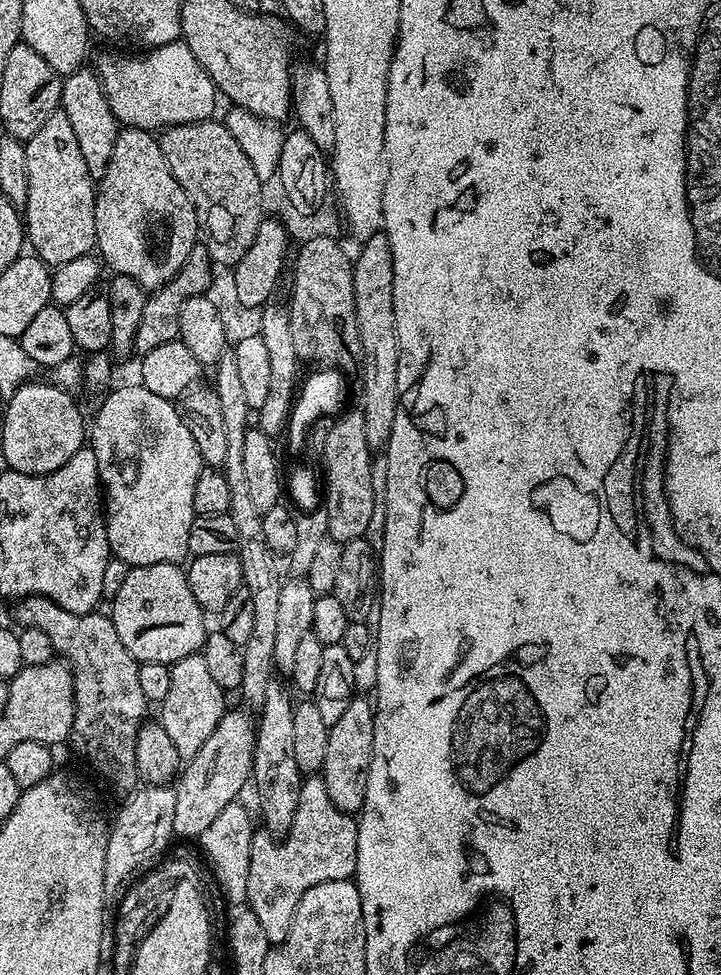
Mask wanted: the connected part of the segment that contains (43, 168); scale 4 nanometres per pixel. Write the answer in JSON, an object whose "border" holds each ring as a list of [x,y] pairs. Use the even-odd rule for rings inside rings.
{"border":[[[58,110],[46,118],[46,122],[42,122],[42,130],[24,144],[24,149],[28,197],[22,215],[31,251],[49,266],[74,262],[74,258],[89,255],[96,248],[96,188],[92,175],[86,170],[78,138],[74,138],[74,129],[70,127],[66,114]]]}

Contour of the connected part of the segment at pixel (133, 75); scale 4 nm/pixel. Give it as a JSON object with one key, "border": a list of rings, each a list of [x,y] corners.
{"border":[[[183,42],[167,44],[145,51],[140,56],[119,56],[104,52],[94,63],[94,71],[102,82],[106,102],[114,110],[114,118],[121,125],[145,130],[163,130],[175,124],[193,124],[209,119],[216,108],[216,84],[202,70],[198,58],[190,54],[190,46]]]}

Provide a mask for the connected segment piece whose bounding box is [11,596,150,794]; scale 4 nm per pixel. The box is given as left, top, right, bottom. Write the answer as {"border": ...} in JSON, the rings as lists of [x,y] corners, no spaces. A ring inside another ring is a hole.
{"border":[[[21,596],[15,601],[12,608],[13,625],[20,628],[37,628],[43,630],[54,642],[56,656],[63,658],[68,667],[72,669],[72,685],[74,686],[74,722],[70,745],[113,788],[116,792],[131,794],[136,791],[140,775],[134,758],[138,730],[146,723],[144,716],[150,711],[146,694],[142,694],[139,685],[138,670],[140,661],[135,660],[122,646],[122,638],[118,638],[118,630],[114,630],[111,615],[100,616],[99,611],[86,614],[74,614],[70,610],[62,610],[58,602],[45,596]]]}

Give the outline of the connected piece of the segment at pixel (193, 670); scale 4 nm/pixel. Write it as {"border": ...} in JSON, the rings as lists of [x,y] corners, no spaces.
{"border":[[[203,654],[187,656],[174,665],[171,665],[170,691],[166,698],[158,706],[158,723],[170,734],[174,746],[182,758],[190,758],[202,750],[202,742],[214,734],[218,722],[224,717],[226,705],[224,705],[225,689],[214,682],[214,677],[208,673],[206,658]]]}

